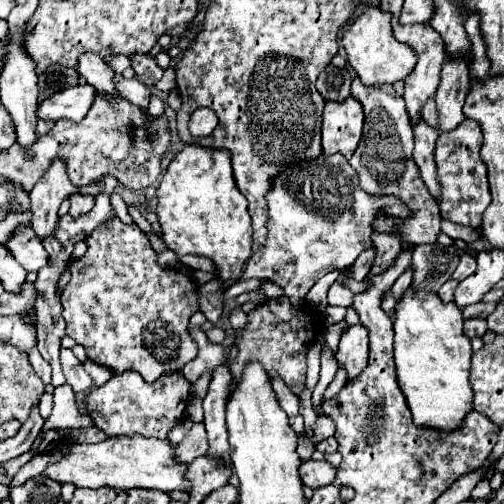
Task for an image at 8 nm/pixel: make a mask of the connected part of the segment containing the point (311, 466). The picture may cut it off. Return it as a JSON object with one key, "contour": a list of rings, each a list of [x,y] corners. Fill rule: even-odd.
{"contour":[[[304,461],[298,469],[300,473],[300,479],[304,483],[304,487],[310,487],[310,489],[318,489],[318,487],[324,487],[328,483],[332,483],[332,475],[336,475],[336,469],[326,463],[326,461]]]}

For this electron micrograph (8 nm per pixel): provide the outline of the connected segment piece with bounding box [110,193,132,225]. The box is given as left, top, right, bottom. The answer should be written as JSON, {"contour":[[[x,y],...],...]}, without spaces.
{"contour":[[[112,193],[110,195],[110,201],[112,201],[112,209],[114,209],[114,213],[118,215],[118,219],[122,219],[124,223],[132,223],[132,217],[128,215],[128,211],[126,211],[126,203],[124,203],[124,199],[118,195],[118,193]]]}

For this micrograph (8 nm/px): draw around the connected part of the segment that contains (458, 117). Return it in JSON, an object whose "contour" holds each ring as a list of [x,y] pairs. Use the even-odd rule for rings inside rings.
{"contour":[[[446,59],[442,67],[442,81],[436,91],[436,111],[438,111],[438,131],[448,133],[456,129],[466,117],[462,105],[470,89],[468,63],[464,59]]]}

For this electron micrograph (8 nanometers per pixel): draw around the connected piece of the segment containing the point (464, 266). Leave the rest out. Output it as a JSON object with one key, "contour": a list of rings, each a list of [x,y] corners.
{"contour":[[[462,255],[456,271],[452,273],[452,279],[462,281],[462,279],[466,279],[468,275],[472,275],[474,271],[476,271],[476,259],[474,259],[472,255]]]}

